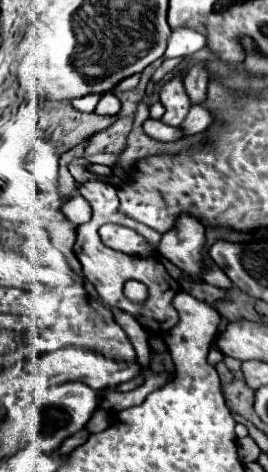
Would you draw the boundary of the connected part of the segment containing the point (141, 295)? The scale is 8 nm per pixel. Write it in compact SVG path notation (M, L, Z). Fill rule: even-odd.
M130 281L130 283L126 283L126 287L124 287L124 295L126 295L128 299L134 299L136 303L140 303L140 301L146 299L148 291L146 291L146 287L144 287L142 283L138 283L138 281Z

